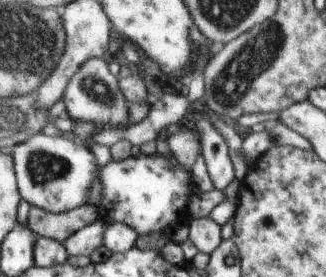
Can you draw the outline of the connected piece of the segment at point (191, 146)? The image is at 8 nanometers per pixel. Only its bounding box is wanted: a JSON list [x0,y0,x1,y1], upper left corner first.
[167,126,200,173]

